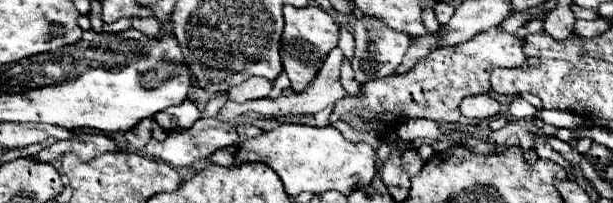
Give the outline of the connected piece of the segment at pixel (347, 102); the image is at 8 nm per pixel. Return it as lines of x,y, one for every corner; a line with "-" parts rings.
491,27
477,33
471,41
437,49
427,57
419,59
411,71
405,75
391,75
381,81
369,81
361,87
359,97
345,97
335,103
335,113
343,117
353,129
373,129
385,137
385,113
393,113
399,119
423,117
437,123
457,123
459,103
467,95
479,93
479,83
489,91
489,75
495,67
521,67
539,65
539,59
527,57
521,51
521,39
503,31
501,27

